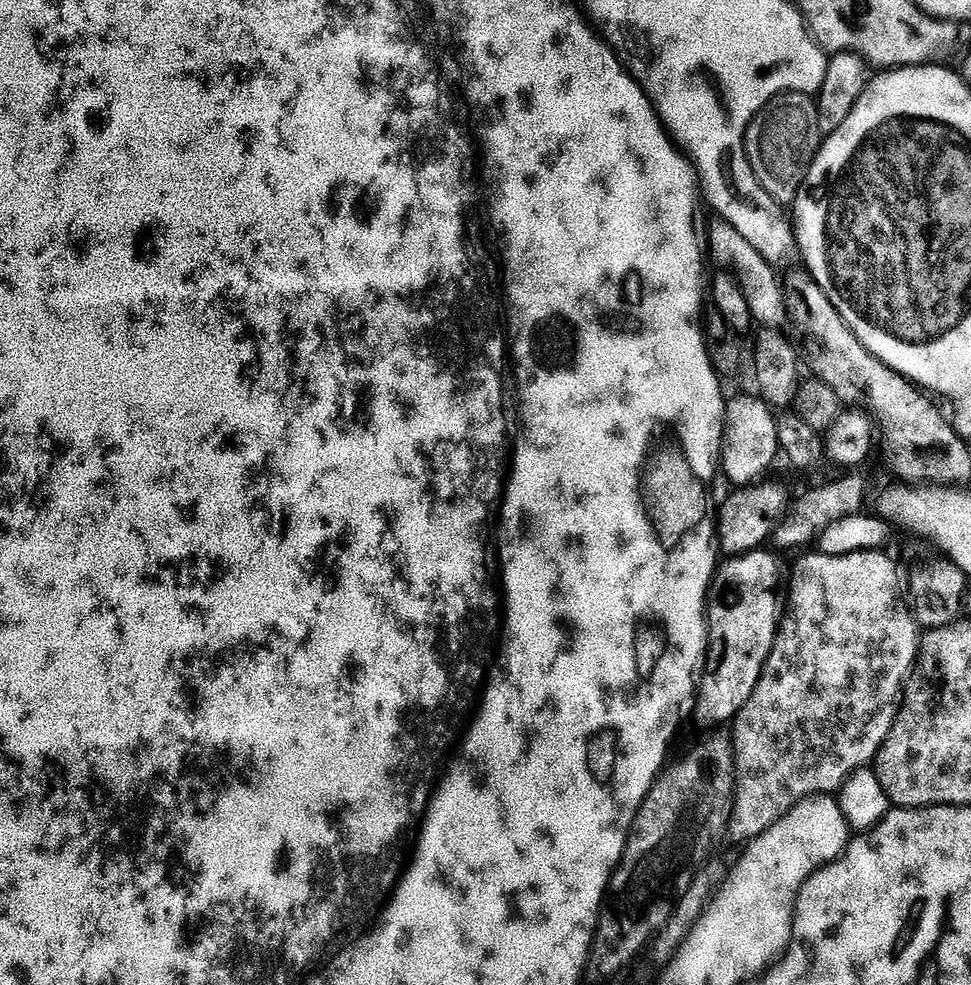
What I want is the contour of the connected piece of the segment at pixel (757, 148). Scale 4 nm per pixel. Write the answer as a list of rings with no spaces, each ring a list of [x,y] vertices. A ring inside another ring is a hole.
[[[784,92],[752,119],[744,145],[758,182],[781,206],[790,206],[795,203],[796,191],[804,187],[804,179],[825,139],[819,103],[807,92]]]

